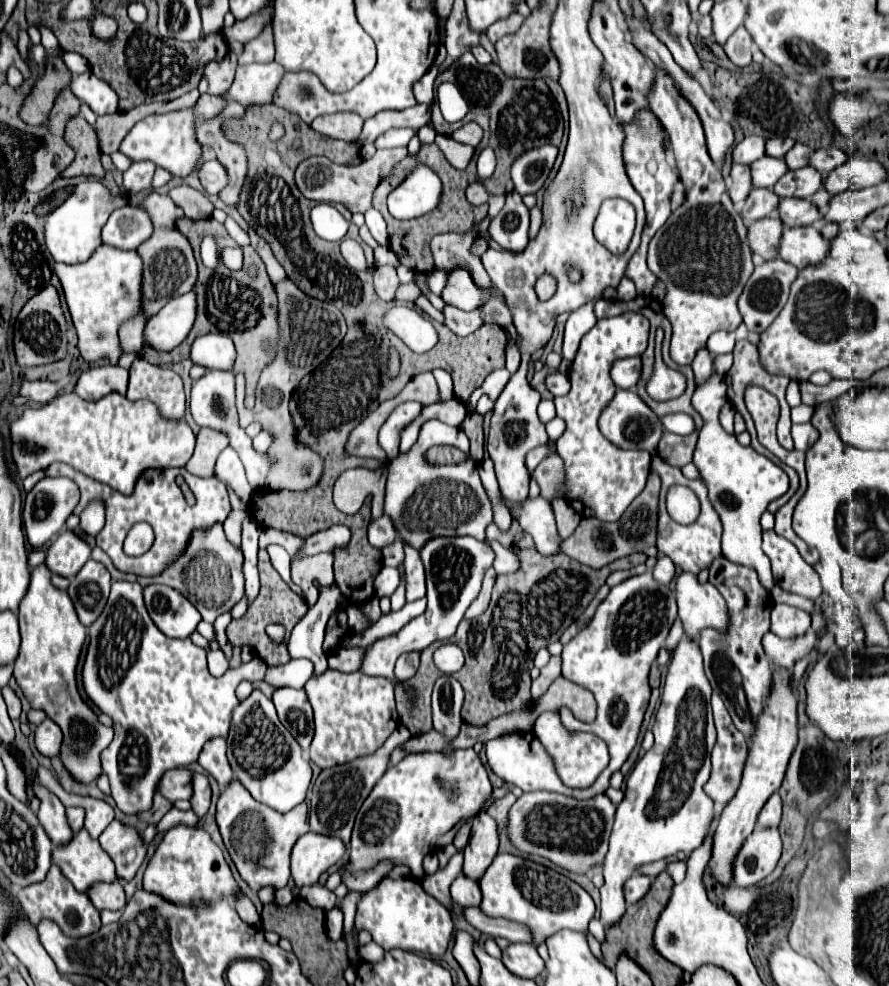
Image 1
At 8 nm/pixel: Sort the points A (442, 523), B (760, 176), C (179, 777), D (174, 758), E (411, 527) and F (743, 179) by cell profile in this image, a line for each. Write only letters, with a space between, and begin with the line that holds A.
A E
B
C
D
F

